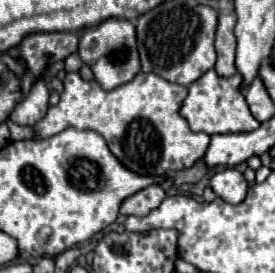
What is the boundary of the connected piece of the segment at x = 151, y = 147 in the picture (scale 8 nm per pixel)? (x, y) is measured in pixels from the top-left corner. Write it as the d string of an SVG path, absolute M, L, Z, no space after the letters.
M67 73L63 79L63 93L57 105L49 105L49 111L45 119L41 119L37 125L33 125L35 139L45 139L61 133L67 127L75 129L91 129L103 135L103 139L109 145L109 151L133 173L147 175L147 177L161 177L171 171L181 171L193 167L207 151L209 147L209 135L207 133L195 133L189 129L189 123L185 117L179 115L179 107L183 99L187 97L187 87L165 81L163 77L157 77L155 73L139 73L133 81L113 89L103 91L97 81L83 81L79 73Z

